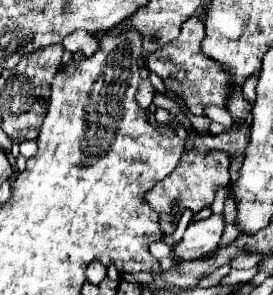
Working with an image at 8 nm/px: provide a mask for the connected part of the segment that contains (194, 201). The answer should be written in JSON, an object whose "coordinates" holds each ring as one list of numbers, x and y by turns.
{"coordinates":[[185,151,181,155,181,161,177,163,177,167,173,169,173,173,169,173,163,181,159,181,151,193,147,195,147,203,149,207,159,213,159,221,163,223,163,231,169,235,173,233,173,223,171,219,167,219,171,215,171,205,173,201,179,201,179,213,183,209,191,209,193,213,201,211,203,207,211,205,213,203,213,197,215,197,215,187,219,187,219,181,221,185,227,185,229,183,229,169,227,169,227,155,223,151,211,151,209,155,201,155,199,151]]}

